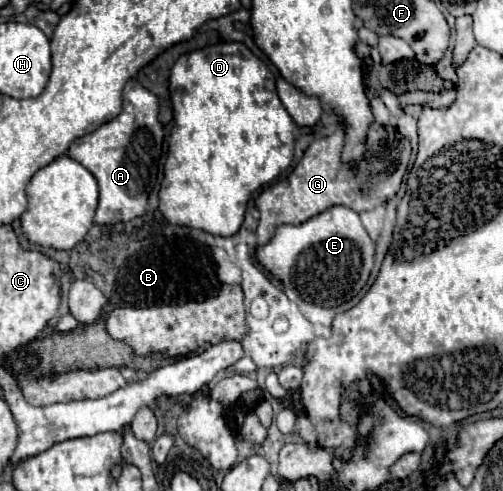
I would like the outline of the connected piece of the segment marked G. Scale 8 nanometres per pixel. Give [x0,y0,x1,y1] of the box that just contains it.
[256,127,410,245]

